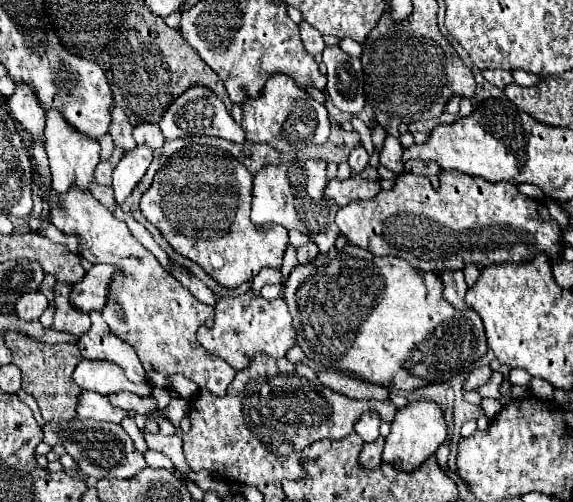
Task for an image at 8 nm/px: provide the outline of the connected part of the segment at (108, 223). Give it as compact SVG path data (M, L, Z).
M30 157L30 159L32 159L32 181L34 181L34 187L38 187L38 191L40 191L42 203L48 203L48 215L50 215L52 225L64 233L74 233L78 237L80 255L86 257L88 261L92 261L92 263L116 263L122 269L124 279L112 287L112 291L108 295L108 303L102 311L102 317L106 319L112 333L116 333L122 341L130 343L136 349L136 353L138 353L138 357L146 369L148 381L154 387L166 387L166 377L180 373L180 375L192 379L198 387L206 387L214 395L224 395L226 387L232 383L236 371L224 359L208 353L196 339L196 329L200 325L206 325L206 321L212 321L214 309L210 305L198 301L174 275L170 275L158 263L158 259L140 241L136 241L132 237L126 223L114 219L114 215L100 201L96 201L88 191L68 191L68 195L64 195L64 199L56 199L56 195L52 195L52 187L44 185L42 175L40 175L38 167L34 165L34 157Z

